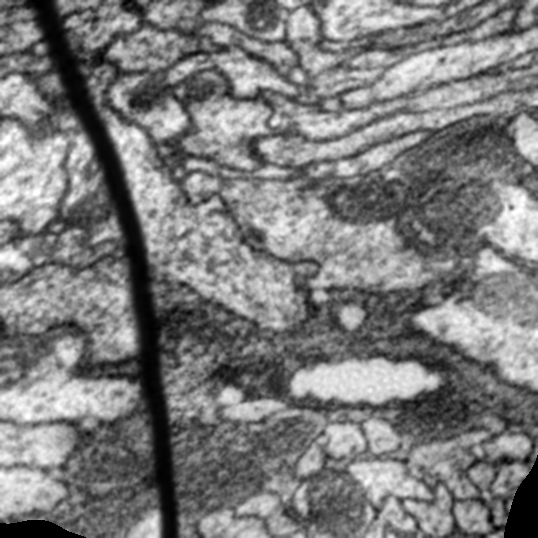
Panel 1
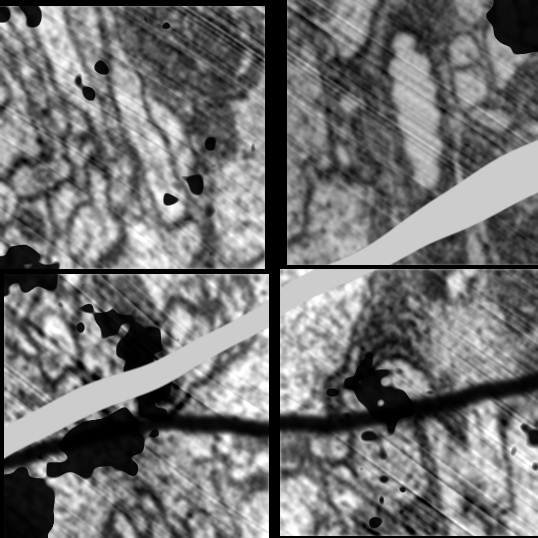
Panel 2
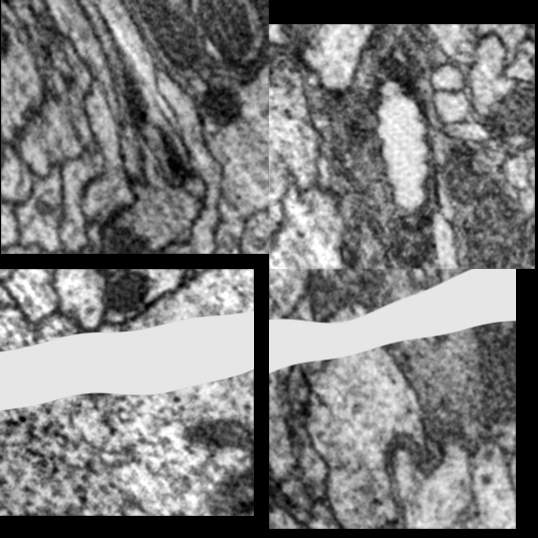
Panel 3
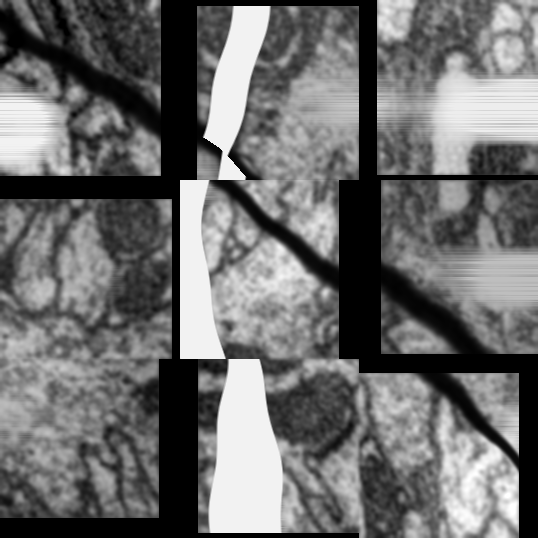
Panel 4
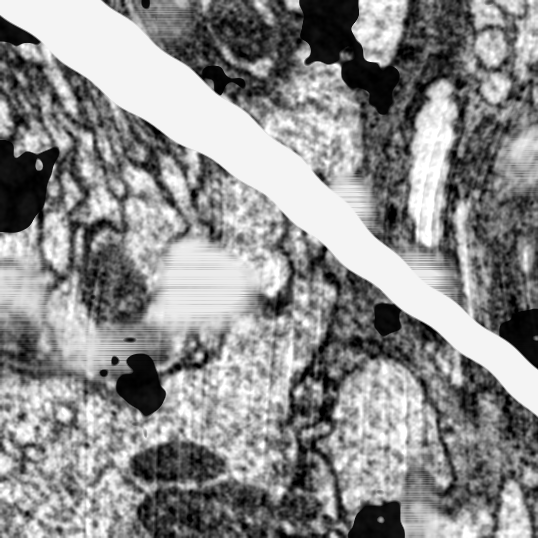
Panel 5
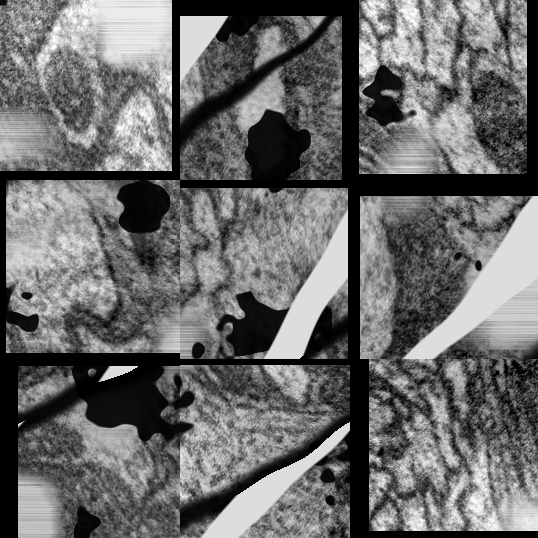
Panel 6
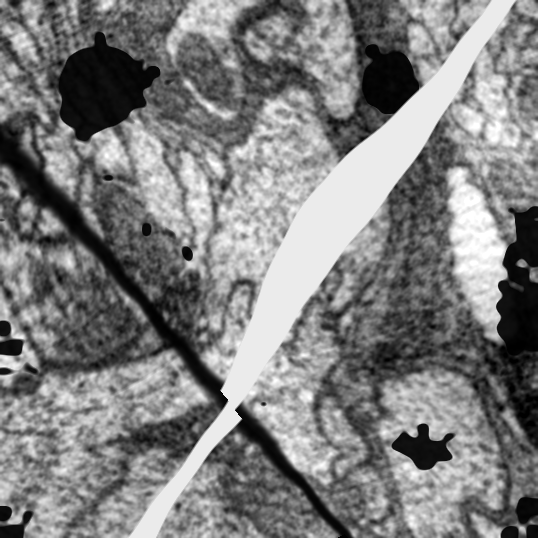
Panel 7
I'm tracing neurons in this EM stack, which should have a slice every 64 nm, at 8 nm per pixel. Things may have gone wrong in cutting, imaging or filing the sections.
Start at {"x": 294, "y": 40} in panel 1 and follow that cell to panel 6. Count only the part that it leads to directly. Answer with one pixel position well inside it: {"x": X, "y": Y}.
{"x": 420, "y": 461}

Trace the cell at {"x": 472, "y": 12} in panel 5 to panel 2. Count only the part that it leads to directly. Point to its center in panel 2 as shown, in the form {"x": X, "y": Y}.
{"x": 464, "y": 50}

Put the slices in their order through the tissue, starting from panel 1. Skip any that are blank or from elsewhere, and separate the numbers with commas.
1, 2, 3, 4, 5, 6, 7

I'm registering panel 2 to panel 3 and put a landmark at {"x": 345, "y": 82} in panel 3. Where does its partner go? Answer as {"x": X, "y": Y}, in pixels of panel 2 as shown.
{"x": 360, "y": 58}

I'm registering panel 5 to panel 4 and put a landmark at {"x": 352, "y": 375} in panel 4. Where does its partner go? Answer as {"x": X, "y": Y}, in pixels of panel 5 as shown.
{"x": 281, "y": 486}

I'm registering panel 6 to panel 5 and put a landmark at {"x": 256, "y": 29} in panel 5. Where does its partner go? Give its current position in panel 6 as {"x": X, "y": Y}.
{"x": 86, "y": 85}

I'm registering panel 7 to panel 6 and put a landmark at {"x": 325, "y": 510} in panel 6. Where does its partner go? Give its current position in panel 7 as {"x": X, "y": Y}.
{"x": 212, "y": 509}

